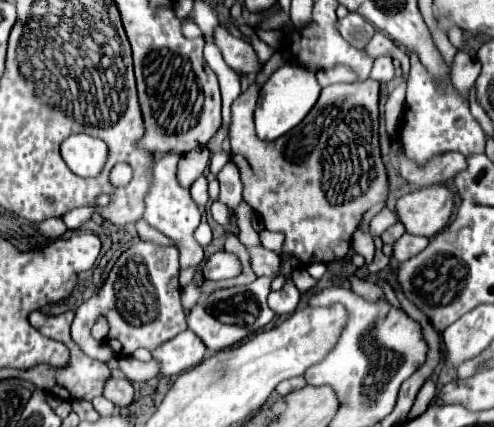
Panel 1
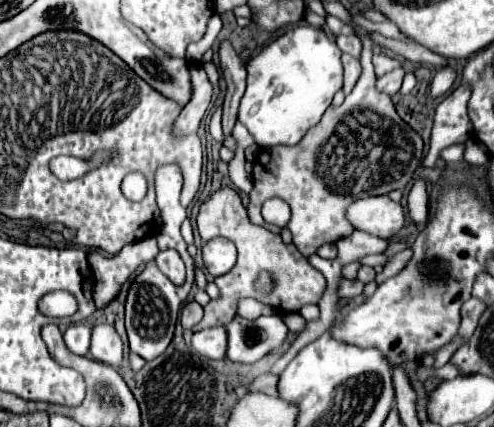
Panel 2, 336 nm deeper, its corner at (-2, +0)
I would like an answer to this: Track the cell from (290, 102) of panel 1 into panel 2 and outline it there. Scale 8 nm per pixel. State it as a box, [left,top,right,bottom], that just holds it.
[238,24,342,146]

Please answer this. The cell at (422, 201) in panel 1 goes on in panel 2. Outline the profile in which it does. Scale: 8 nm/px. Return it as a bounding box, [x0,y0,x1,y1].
[348,196,406,240]

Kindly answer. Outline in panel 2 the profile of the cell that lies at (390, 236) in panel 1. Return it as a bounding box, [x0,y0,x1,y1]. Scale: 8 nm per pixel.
[376,248,412,284]

